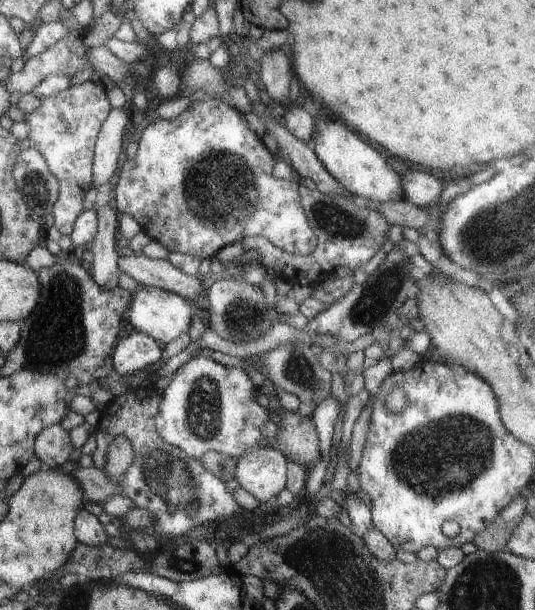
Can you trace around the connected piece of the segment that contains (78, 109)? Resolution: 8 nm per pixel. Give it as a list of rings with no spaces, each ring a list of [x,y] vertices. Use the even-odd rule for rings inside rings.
[[[85,81],[79,86],[67,87],[56,96],[41,97],[39,107],[24,115],[29,133],[26,137],[30,147],[35,148],[44,159],[47,169],[59,184],[56,200],[51,208],[53,225],[60,234],[68,235],[76,217],[83,211],[82,198],[93,185],[91,164],[93,146],[100,125],[110,112],[106,92]]]

